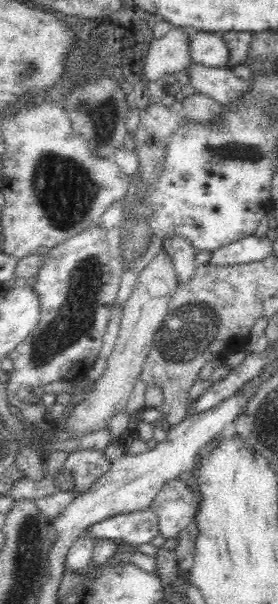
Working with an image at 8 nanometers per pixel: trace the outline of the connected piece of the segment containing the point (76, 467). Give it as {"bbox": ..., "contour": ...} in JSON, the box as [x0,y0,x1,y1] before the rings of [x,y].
{"bbox":[61,448,113,497],"contour":[[[78,448],[69,453],[61,469],[62,473],[72,475],[74,497],[86,491],[101,475],[110,469],[113,455],[111,452]]]}

